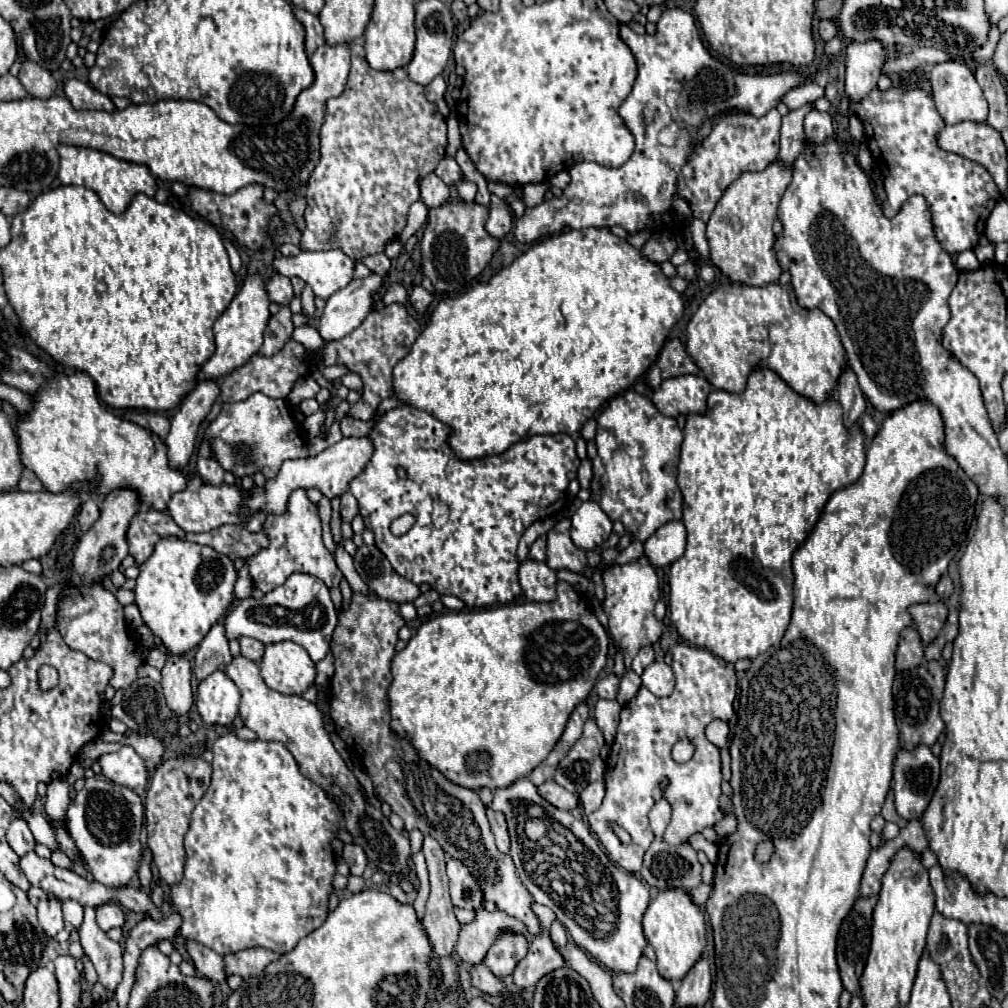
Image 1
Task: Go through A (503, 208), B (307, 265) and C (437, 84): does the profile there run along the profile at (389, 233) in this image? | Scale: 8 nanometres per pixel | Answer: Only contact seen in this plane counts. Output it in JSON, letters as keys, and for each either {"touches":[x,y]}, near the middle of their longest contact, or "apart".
{"A":"apart","B":{"touches":[331,248]},"C":{"touches":[426,97]}}

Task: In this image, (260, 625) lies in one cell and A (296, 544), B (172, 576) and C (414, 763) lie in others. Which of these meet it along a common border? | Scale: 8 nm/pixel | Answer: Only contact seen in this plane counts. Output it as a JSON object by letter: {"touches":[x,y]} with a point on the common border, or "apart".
{"A":{"touches":[300,571]},"B":{"touches":[229,608]},"C":{"touches":[337,622]}}

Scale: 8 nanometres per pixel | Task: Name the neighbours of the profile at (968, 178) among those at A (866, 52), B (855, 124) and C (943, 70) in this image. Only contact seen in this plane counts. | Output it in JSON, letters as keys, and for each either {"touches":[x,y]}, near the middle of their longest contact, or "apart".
{"A":{"touches":[864,97]},"B":{"touches":[862,124]},"C":{"touches":[937,110]}}

